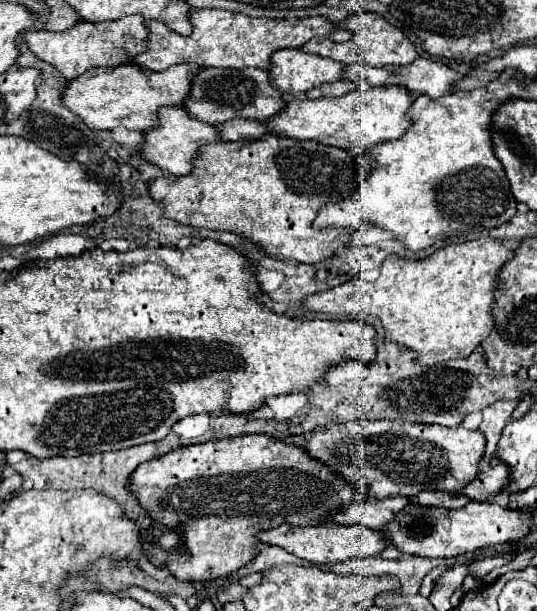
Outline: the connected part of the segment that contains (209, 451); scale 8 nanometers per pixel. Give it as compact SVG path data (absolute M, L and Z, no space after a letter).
M248 434L224 440L212 440L204 444L192 444L176 448L162 458L140 464L132 474L132 490L138 496L142 508L148 510L148 516L156 526L180 528L184 554L172 556L160 548L148 548L148 558L158 568L168 568L178 580L216 580L226 578L238 568L246 566L252 558L260 554L260 540L272 546L280 546L298 558L304 558L312 564L338 564L350 558L378 556L388 540L380 530L360 528L360 526L342 526L328 524L328 516L340 512L344 506L364 500L368 494L364 488L344 480L338 472L320 464L320 460L308 456L304 448L296 444L286 444L268 434Z

